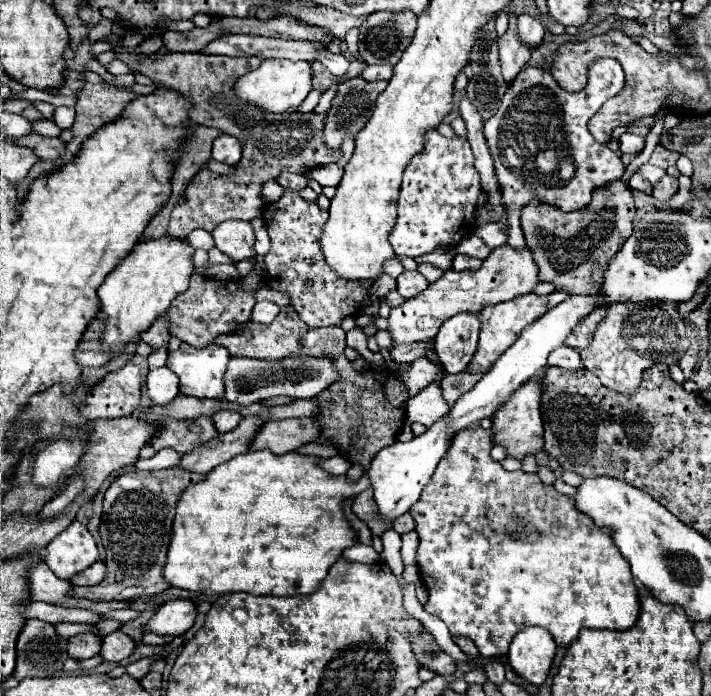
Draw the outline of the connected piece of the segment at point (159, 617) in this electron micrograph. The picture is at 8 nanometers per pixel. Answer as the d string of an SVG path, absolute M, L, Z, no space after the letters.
M172 600L152 616L152 620L146 624L146 632L180 636L194 626L196 616L198 610L192 600Z

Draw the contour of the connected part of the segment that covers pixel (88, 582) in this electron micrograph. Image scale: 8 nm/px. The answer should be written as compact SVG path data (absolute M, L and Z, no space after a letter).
M98 560L90 568L86 568L84 572L76 574L72 578L72 584L76 584L76 586L94 586L94 584L100 584L102 582L104 574L106 574L106 564Z

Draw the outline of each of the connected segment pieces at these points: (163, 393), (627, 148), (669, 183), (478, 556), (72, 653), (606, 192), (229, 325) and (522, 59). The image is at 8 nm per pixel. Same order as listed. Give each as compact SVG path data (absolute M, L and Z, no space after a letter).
M166 366L150 370L148 378L146 378L146 386L148 386L150 400L156 402L156 404L168 404L180 392L176 374L172 374L172 370L168 370Z
M624 132L618 138L618 144L620 144L622 154L638 154L644 148L644 138L636 136L636 134L630 134L630 132Z
M666 174L666 176L654 186L652 196L658 198L658 200L670 200L670 198L676 194L676 190L678 190L678 178Z
M484 428L460 430L460 434L456 434L452 440L450 450L446 452L446 456L440 460L438 468L434 470L428 486L422 490L420 500L410 508L410 514L416 520L416 532L420 536L416 564L420 568L420 576L424 580L424 584L430 590L430 600L424 606L426 612L438 616L448 626L452 636L470 638L476 644L480 656L484 656L484 658L506 656L514 634L518 634L522 628L528 628L528 626L546 628L554 636L558 646L568 646L570 642L574 642L582 628L604 628L604 630L618 630L618 632L630 630L630 626L640 616L640 596L638 596L634 578L628 570L628 562L624 562L620 550L616 550L616 544L608 538L608 530L596 530L596 526L592 526L592 518L588 518L586 514L580 514L580 510L576 510L572 498L556 492L554 486L542 484L538 476L524 474L522 470L506 472L500 462L494 462L490 458L492 446L494 446L492 430L484 430Z
M76 634L68 640L68 656L74 660L86 660L100 652L102 638L96 634Z
M622 180L596 190L590 206L576 212L562 212L536 200L524 206L522 230L540 266L540 280L554 282L556 288L566 288L568 294L596 294L600 290L602 270L632 234L632 206L632 192Z
M192 274L190 288L172 302L164 316L168 318L168 332L178 340L194 346L204 348L214 342L216 336L228 334L236 330L240 324L248 322L252 316L252 306L256 304L256 292L244 290L241 283L235 280L214 280L200 274Z
M512 14L510 16L510 26L506 30L504 36L498 38L498 48L500 48L500 64L502 64L502 74L506 82L512 82L514 76L524 68L524 64L530 60L532 50L530 46L524 46L520 42L518 30L516 30L516 22L518 16Z

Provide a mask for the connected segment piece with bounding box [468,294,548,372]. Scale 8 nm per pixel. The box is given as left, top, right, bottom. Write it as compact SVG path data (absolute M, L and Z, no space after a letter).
M526 294L526 296L520 296L520 298L514 298L514 300L508 300L508 302L500 302L496 306L488 306L488 308L482 308L480 312L480 334L479 341L468 366L468 370L488 370L488 366L492 366L492 362L496 362L496 358L500 354L504 354L504 350L508 350L508 346L512 346L512 342L516 342L516 338L522 334L522 330L534 322L540 314L544 314L548 306L548 296L538 296L538 294Z

